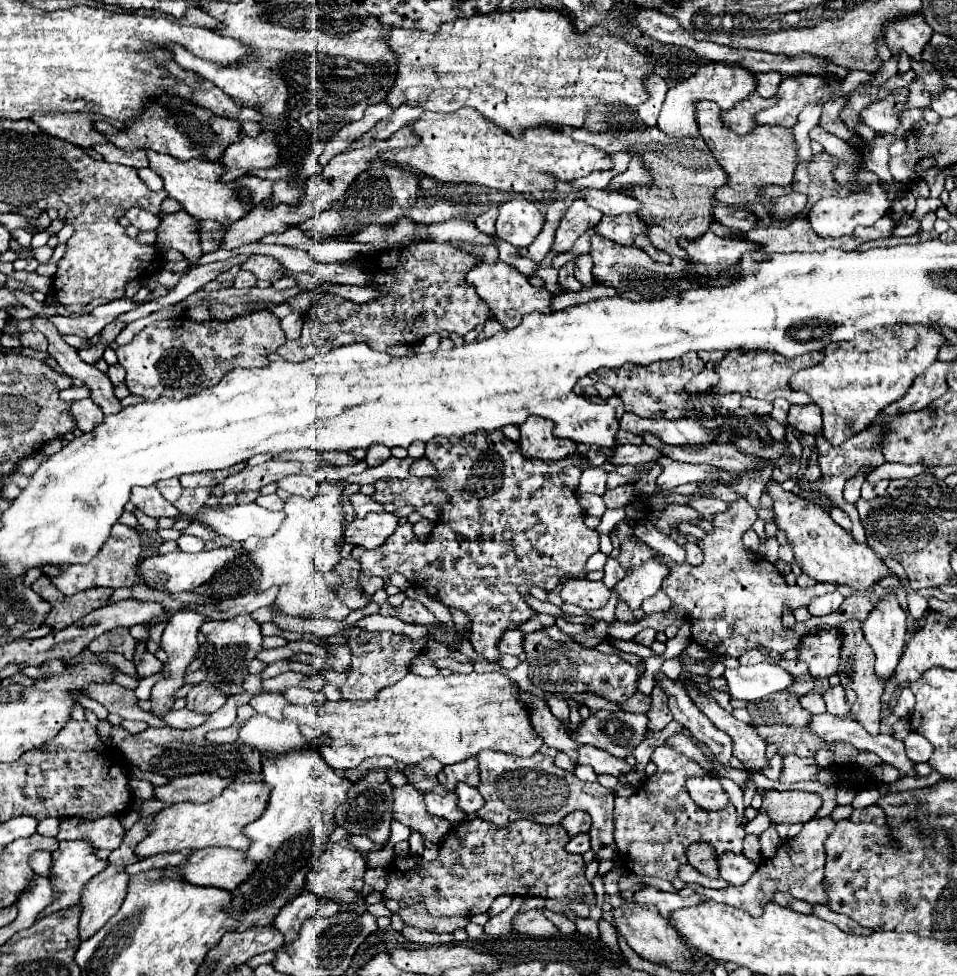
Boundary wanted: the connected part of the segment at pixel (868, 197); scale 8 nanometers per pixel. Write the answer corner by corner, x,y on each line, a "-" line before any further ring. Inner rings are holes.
872,171
866,173
866,181
868,181
868,187
864,187
860,191
854,191
854,193
850,193
844,199
840,199
840,197
826,197
826,199
820,199
812,207
812,211
808,213
808,221
810,221
812,229
820,237
842,237
842,235
850,235
858,225
870,227
878,219
882,219
882,217
888,215
888,211
892,209
892,201
888,199
888,193
886,193
882,181

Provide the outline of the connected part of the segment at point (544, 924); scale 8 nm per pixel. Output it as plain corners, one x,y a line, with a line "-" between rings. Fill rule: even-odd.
532,909
528,913
518,913
512,919
512,923
514,923
514,931
524,933
524,935
534,937
534,939
548,939
548,937
558,937
560,935
558,927
544,917
542,909

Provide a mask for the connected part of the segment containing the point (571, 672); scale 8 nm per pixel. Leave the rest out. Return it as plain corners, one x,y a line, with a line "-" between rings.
556,625
550,627
550,629
538,631
538,633
530,633
524,639
524,651
526,651
530,667
536,671
536,673
530,673
530,681
544,691
552,691
552,693
594,693
594,695
598,695
606,701
614,701
614,703
626,703
638,691
638,671
636,671
636,667
632,667
630,663
620,659
616,653
606,655
606,653
600,653
596,649
586,649
586,647
574,643

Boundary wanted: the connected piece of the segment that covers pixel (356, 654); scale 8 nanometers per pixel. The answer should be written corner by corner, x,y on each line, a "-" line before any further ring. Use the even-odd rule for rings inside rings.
354,629
347,632
348,647
352,649
352,689
344,689
344,697
350,701
366,701
374,699
376,693
388,685
394,685
408,673
408,665
414,657
418,657
424,649
424,639
412,641
404,633
392,631
362,631

